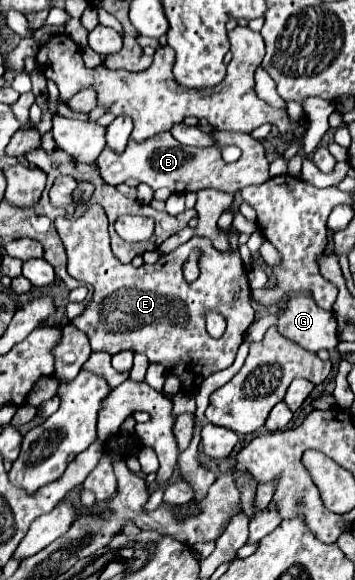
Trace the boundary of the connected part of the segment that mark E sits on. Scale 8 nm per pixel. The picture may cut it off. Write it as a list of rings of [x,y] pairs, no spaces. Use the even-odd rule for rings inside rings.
[[[90,204],[76,220],[60,216],[54,224],[66,246],[70,276],[94,286],[94,298],[86,312],[72,322],[86,332],[94,352],[106,350],[116,354],[134,350],[146,354],[150,362],[160,362],[170,368],[170,372],[180,378],[182,390],[190,394],[198,390],[204,376],[232,366],[238,346],[242,344],[248,326],[254,322],[248,276],[238,252],[238,232],[228,230],[230,252],[216,250],[210,238],[194,236],[174,252],[162,256],[154,266],[142,264],[140,268],[134,268],[132,264],[122,264],[114,258],[108,218],[100,204]],[[194,248],[202,250],[200,278],[188,284],[182,268]],[[208,310],[222,312],[228,322],[228,328],[220,338],[212,338],[206,332],[204,316]]]

